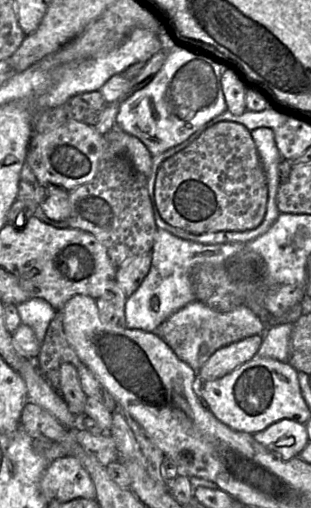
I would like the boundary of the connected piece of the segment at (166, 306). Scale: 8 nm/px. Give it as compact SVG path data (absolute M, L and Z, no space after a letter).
M158 228L151 249L150 270L138 289L126 299L125 327L156 332L157 328L174 312L196 301L192 285L192 274L196 268L202 265L220 264L230 258L234 251L243 248L245 244L237 242L214 245L195 243L180 239Z

